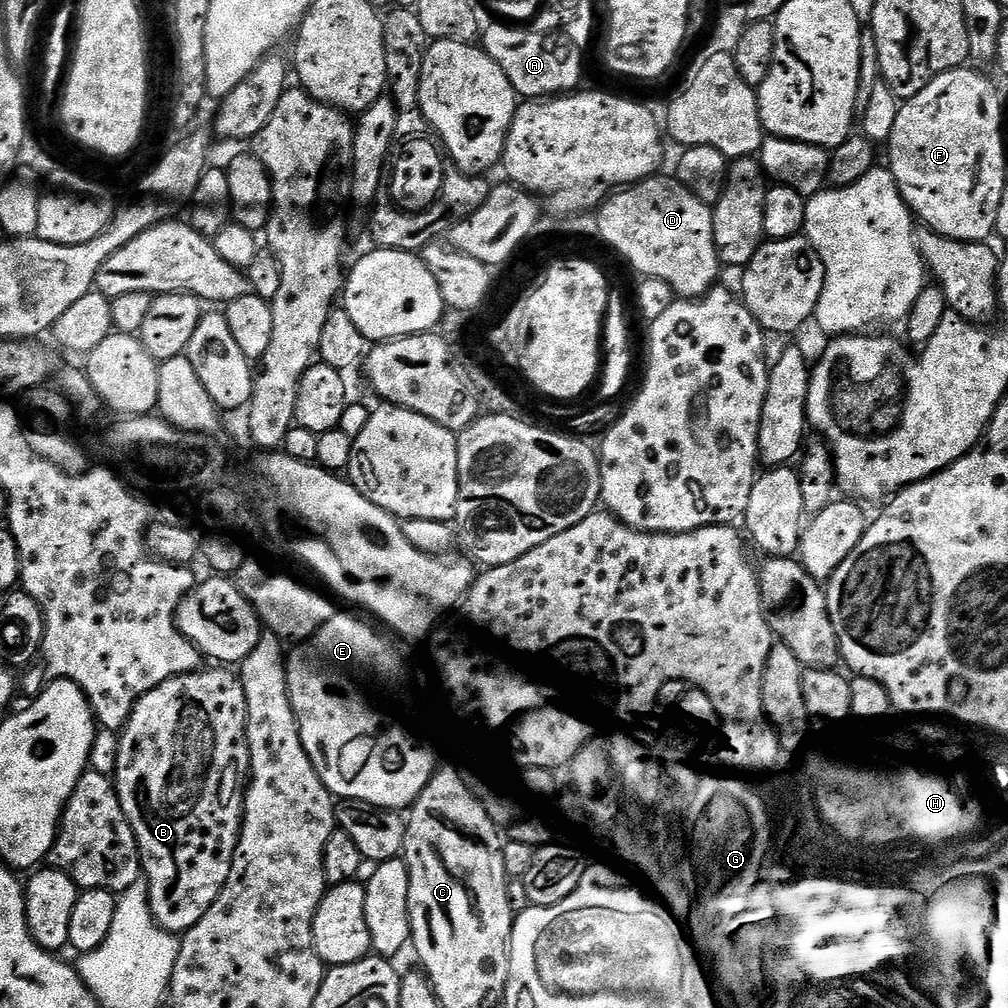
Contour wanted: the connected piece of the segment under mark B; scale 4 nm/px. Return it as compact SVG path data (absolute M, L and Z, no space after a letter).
M231 671L199 672L193 674L178 674L172 679L159 684L150 694L146 694L134 706L130 718L119 733L119 744L116 750L116 771L114 787L116 797L120 800L120 815L123 823L128 823L132 836L136 839L136 848L140 851L142 876L148 879L146 891L148 894L148 910L159 931L164 934L177 932L183 934L191 930L199 922L202 914L214 906L226 878L230 878L230 866L234 858L236 840L240 837L240 817L242 815L242 745L244 742L244 700L241 698L240 685L237 677Z

